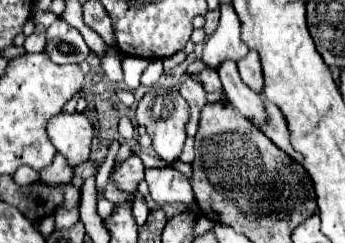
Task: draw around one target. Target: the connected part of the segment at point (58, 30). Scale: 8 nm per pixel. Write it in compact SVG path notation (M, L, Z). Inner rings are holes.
M57 19L47 29L45 53L59 65L83 63L89 55L89 47L77 29L69 27L63 19Z

